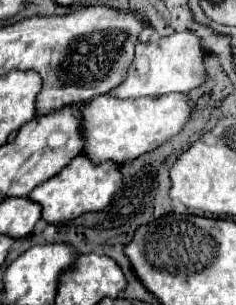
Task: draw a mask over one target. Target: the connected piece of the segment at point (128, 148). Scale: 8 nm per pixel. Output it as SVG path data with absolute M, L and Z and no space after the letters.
M169 93L169 95L161 95L161 97L141 97L141 99L119 99L119 97L109 97L109 95L99 95L93 97L89 101L89 105L83 107L83 133L87 139L85 145L85 155L89 155L95 163L99 161L115 161L115 163L125 163L131 159L137 159L153 149L157 149L159 145L163 145L165 141L169 141L171 137L175 137L193 117L193 105L189 95L185 93Z

